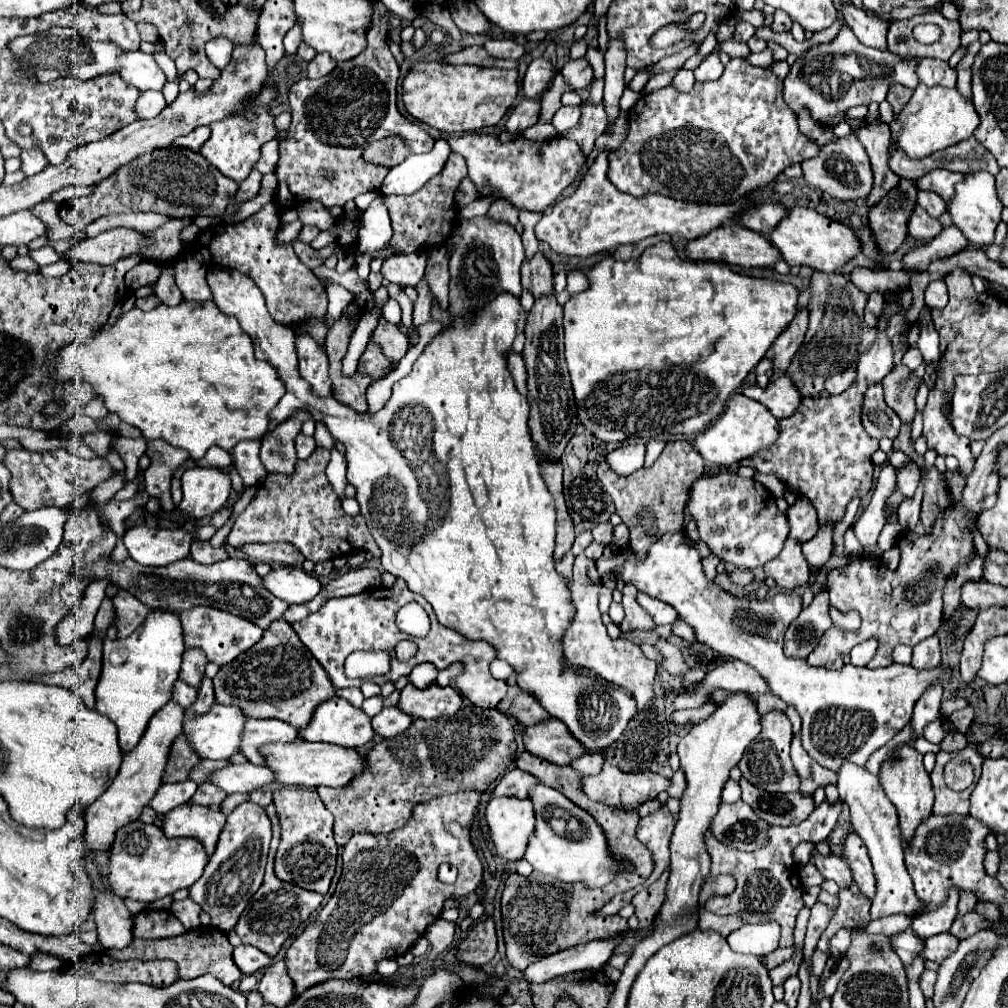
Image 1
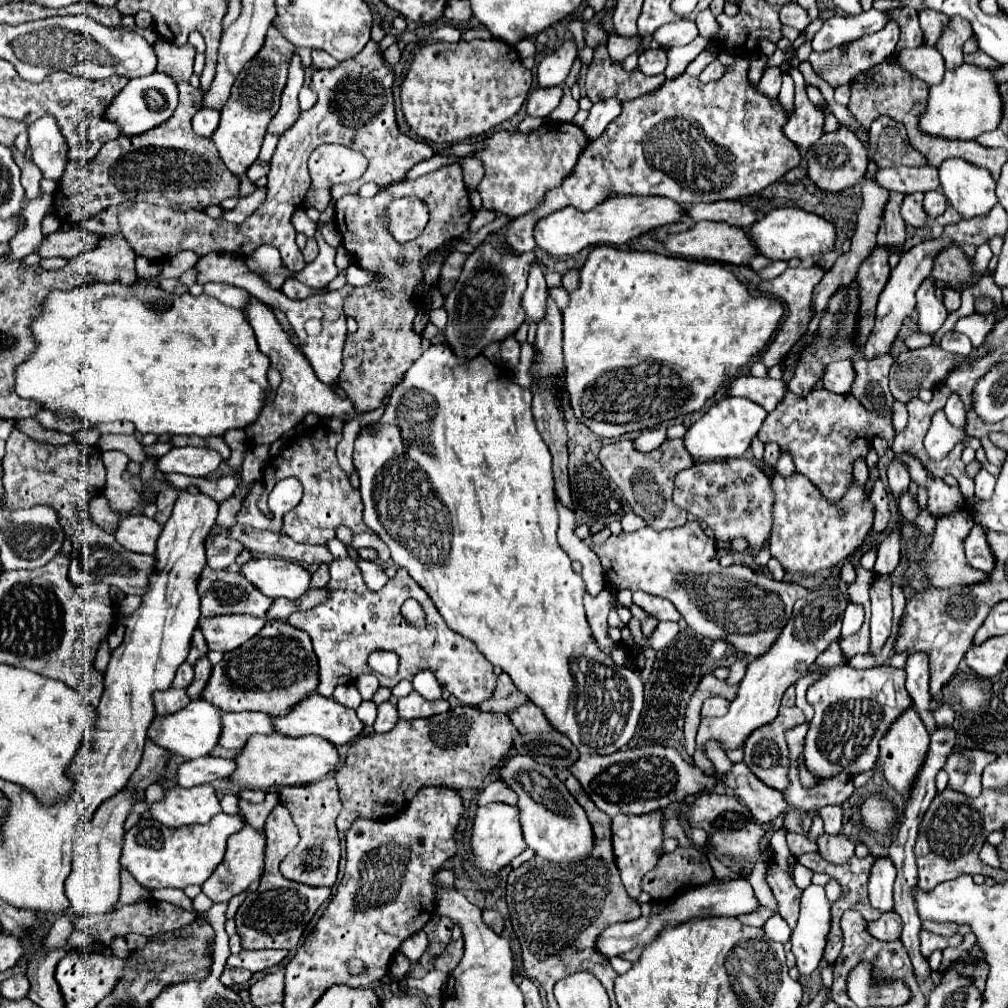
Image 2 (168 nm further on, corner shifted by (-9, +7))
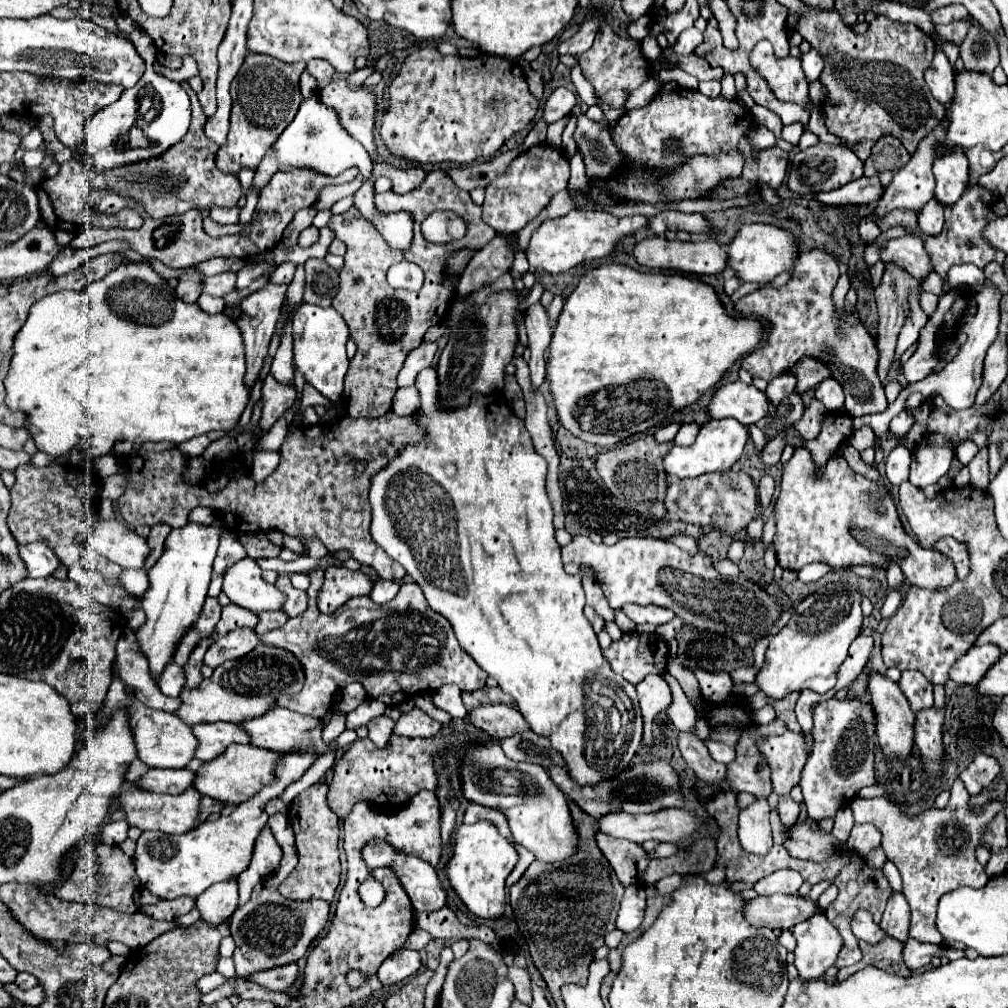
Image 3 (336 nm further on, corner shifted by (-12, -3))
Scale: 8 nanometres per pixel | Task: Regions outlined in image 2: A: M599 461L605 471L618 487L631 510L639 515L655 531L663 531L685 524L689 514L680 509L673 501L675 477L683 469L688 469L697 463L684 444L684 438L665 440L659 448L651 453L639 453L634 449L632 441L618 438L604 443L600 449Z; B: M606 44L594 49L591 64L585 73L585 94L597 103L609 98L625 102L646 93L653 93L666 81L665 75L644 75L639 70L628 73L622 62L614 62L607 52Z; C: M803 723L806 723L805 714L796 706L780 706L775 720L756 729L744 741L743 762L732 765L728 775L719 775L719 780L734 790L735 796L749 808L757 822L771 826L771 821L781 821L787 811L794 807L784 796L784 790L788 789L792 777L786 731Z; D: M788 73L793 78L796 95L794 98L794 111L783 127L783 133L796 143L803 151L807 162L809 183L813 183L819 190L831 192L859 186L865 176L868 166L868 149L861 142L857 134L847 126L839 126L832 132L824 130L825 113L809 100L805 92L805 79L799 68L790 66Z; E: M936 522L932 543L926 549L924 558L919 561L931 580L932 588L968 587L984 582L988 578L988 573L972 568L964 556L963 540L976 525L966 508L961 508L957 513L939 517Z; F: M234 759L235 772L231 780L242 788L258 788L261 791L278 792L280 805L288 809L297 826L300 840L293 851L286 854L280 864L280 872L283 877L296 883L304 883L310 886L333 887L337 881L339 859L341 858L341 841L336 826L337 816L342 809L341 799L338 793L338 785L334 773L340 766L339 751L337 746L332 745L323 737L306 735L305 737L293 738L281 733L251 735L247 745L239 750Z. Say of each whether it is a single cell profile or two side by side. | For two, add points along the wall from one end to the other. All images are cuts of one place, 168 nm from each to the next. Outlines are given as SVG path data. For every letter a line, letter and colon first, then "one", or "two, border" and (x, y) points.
A: one
B: one
C: two, border (743, 761), (765, 784), (783, 791)
D: two, border (826, 132), (814, 143), (803, 152)
E: one
F: two, border (333, 773), (312, 782), (282, 786), (277, 791)

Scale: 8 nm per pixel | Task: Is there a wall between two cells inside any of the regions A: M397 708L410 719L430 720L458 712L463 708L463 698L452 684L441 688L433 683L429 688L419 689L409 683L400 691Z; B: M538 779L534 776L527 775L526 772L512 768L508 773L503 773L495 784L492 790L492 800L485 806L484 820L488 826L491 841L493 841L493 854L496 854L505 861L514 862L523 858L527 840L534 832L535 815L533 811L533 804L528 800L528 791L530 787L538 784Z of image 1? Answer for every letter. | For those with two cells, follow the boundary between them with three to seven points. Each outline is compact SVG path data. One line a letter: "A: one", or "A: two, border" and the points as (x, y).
A: one
B: two, border (492, 797), (508, 796), (510, 798), (526, 799)

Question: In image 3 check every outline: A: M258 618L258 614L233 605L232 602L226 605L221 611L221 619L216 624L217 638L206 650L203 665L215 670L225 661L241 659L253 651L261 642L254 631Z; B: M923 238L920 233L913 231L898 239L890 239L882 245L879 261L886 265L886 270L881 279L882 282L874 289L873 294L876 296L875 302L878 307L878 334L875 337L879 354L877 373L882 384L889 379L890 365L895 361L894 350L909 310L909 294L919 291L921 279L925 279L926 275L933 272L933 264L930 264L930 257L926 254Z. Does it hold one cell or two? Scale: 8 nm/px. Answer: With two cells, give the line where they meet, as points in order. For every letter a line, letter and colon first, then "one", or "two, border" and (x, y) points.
A: two, border (253, 628), (248, 626), (238, 627), (217, 636)
B: two, border (886, 266), (890, 264), (897, 265), (911, 274), (918, 282)

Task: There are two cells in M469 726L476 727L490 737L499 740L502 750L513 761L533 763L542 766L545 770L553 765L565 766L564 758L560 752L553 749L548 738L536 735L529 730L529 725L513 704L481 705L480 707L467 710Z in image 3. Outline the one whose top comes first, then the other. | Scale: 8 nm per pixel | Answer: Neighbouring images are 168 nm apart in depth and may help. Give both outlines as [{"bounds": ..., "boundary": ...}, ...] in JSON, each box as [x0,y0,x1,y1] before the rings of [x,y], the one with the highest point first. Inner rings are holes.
[{"bounds":[467,704,529,740],"boundary":[[[513,704],[481,705],[467,710],[469,726],[476,727],[496,740],[529,730],[529,725]]]},{"bounds":[499,730,565,770],"boundary":[[[526,730],[499,740],[502,750],[513,761],[533,763],[545,770],[553,765],[565,766],[560,752],[553,749],[548,738]]]}]

